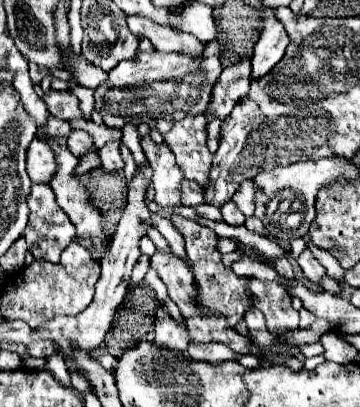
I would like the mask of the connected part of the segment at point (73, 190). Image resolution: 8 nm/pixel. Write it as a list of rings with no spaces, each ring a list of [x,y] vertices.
[[[47,140],[47,144],[53,148],[59,166],[57,174],[51,180],[51,188],[57,196],[57,204],[71,218],[73,226],[77,228],[77,236],[89,234],[93,238],[93,246],[97,246],[99,252],[107,254],[109,248],[103,246],[103,216],[91,204],[89,194],[81,184],[81,180],[73,176],[73,170],[79,160],[67,148],[61,148],[55,140]]]

